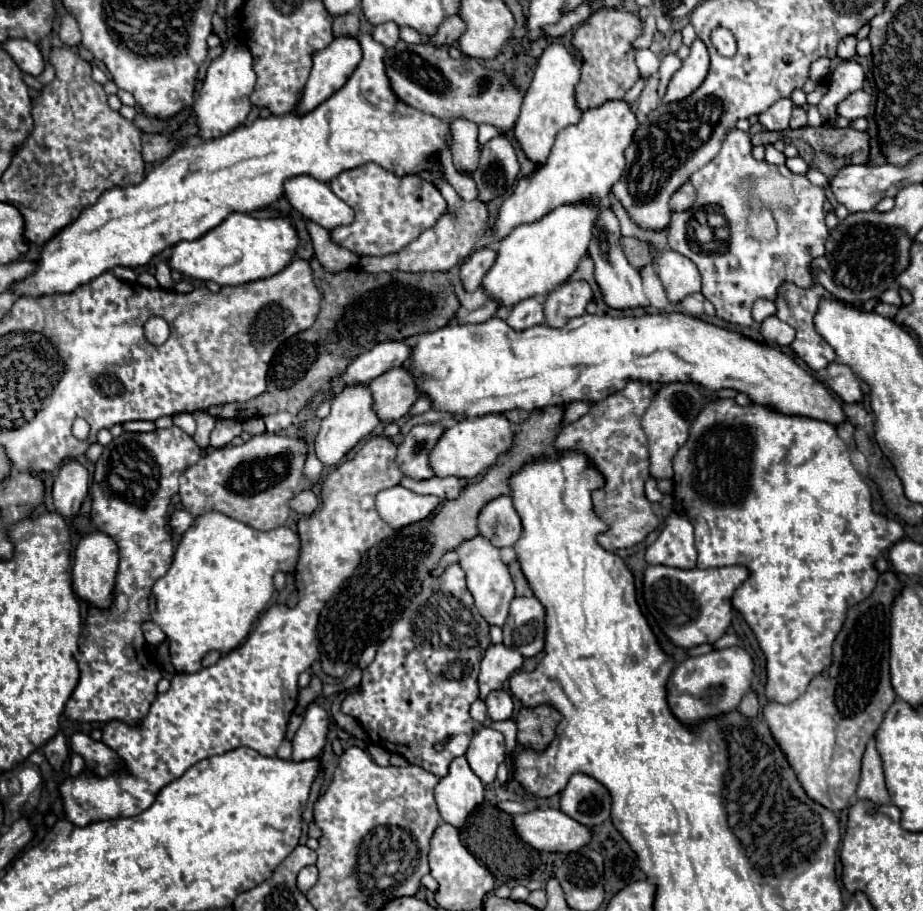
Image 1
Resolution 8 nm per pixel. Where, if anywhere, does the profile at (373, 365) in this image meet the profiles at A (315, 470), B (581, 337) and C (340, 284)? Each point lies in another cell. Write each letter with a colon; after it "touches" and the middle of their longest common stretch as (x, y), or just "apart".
A: apart
B: touches (409, 356)
C: touches (367, 351)

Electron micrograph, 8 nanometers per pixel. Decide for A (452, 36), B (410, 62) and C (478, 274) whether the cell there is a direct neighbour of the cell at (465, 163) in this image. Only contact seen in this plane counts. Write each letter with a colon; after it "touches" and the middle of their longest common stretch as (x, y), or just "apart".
A: apart
B: touches (464, 119)
C: apart

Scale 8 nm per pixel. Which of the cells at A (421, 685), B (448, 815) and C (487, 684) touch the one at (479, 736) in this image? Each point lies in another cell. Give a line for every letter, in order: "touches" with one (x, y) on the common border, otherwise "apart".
A: touches (470, 740)
B: touches (473, 771)
C: apart

